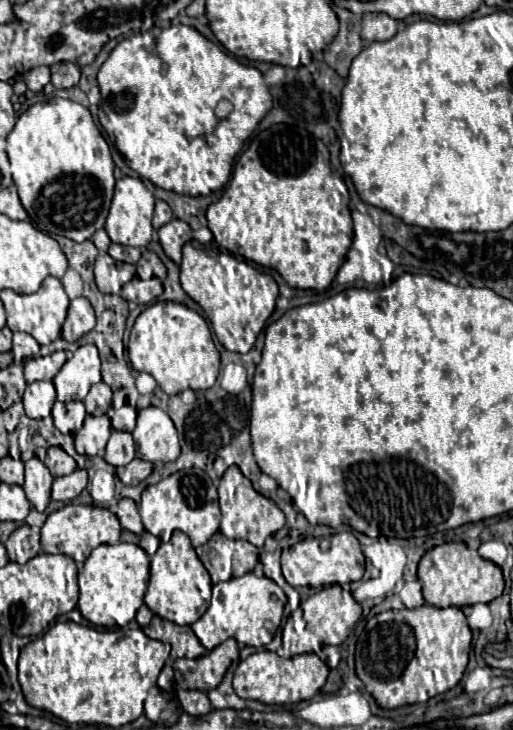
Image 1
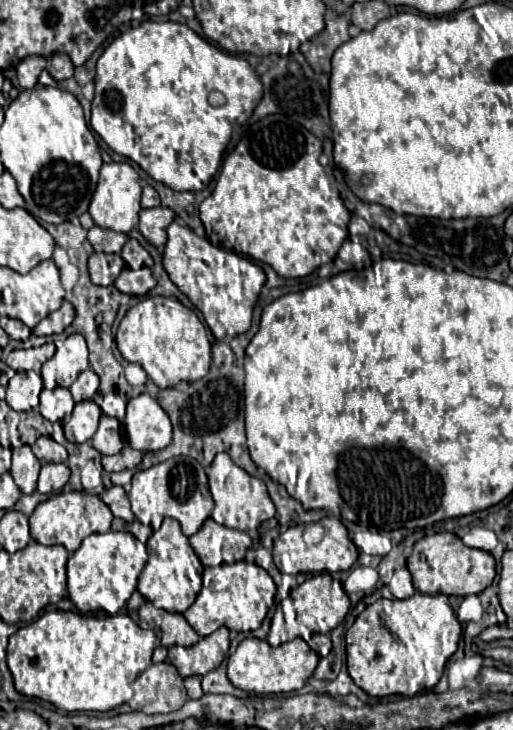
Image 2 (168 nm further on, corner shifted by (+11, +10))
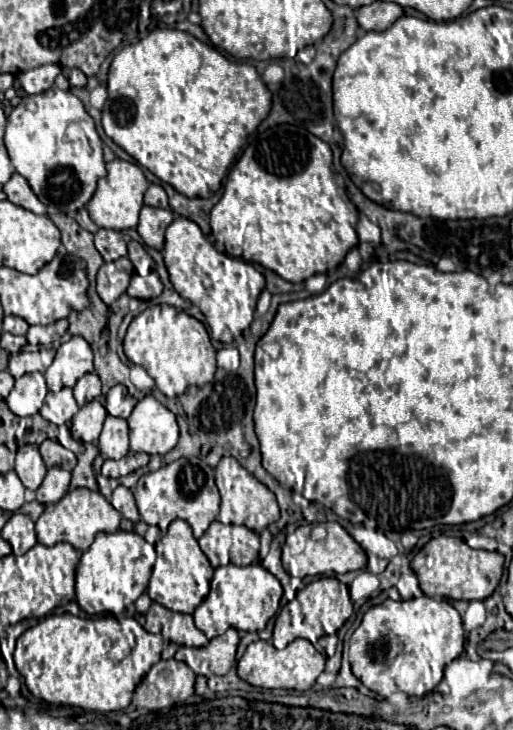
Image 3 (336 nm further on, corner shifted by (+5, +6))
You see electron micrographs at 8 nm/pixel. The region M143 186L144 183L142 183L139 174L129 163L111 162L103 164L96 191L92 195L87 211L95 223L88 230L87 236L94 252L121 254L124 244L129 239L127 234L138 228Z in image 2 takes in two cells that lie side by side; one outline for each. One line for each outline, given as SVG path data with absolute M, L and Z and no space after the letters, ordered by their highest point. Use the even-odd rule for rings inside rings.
M125 162L103 164L100 169L96 191L92 195L87 213L99 227L118 233L128 234L138 228L141 211L141 196L144 183L133 167Z
M95 224L88 230L87 239L90 241L94 252L121 254L122 248L129 236L110 229L104 229L104 227L99 227Z

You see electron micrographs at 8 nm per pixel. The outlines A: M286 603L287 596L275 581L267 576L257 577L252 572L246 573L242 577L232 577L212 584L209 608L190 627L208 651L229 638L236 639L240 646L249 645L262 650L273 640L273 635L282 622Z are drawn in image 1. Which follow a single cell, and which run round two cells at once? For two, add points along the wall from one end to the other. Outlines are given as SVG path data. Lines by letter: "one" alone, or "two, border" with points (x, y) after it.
A: one

